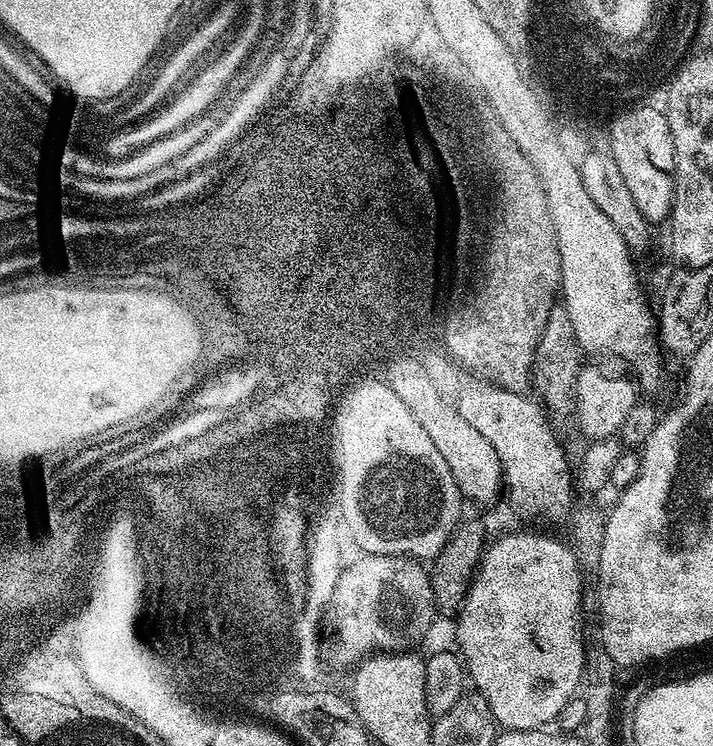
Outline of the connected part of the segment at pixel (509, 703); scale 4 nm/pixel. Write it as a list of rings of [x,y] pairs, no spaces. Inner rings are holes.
[[[511,536],[507,540],[500,539],[500,544],[495,547],[487,545],[475,568],[475,575],[468,585],[464,601],[458,609],[456,620],[456,640],[460,643],[459,655],[462,657],[467,675],[476,683],[475,691],[483,696],[488,708],[492,711],[492,718],[497,725],[504,730],[530,730],[531,728],[543,728],[555,721],[562,706],[566,705],[577,695],[582,681],[585,679],[584,670],[584,641],[585,633],[577,631],[577,619],[582,615],[580,603],[583,602],[584,584],[580,581],[582,571],[574,558],[571,548],[563,543],[553,543],[543,536]]]

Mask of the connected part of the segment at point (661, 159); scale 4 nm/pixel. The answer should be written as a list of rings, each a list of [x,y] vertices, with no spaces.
[[[628,108],[621,116],[616,116],[612,120],[612,125],[607,125],[607,132],[610,134],[611,143],[608,147],[612,152],[614,162],[618,162],[618,170],[622,170],[622,179],[626,181],[626,186],[630,194],[634,194],[634,206],[642,210],[649,222],[664,220],[668,216],[668,211],[672,208],[672,195],[677,195],[678,184],[672,181],[672,176],[660,164],[675,165],[677,146],[676,141],[670,138],[670,126],[667,115],[656,108]]]

